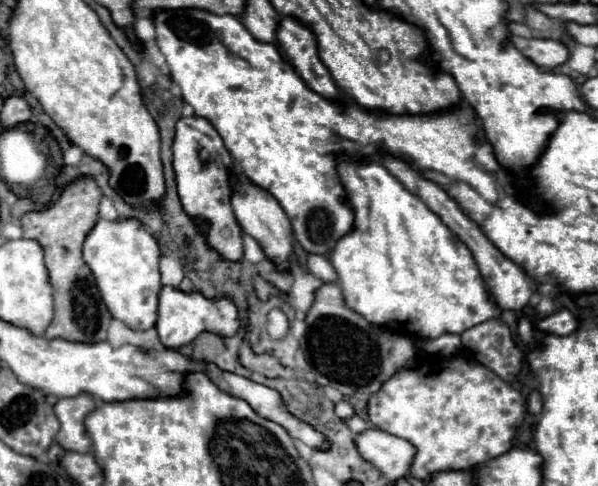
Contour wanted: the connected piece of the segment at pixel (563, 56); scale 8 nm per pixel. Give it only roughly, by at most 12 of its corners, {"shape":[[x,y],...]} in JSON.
{"shape":[[511,36],[525,58],[541,70],[567,60],[557,40]]}

